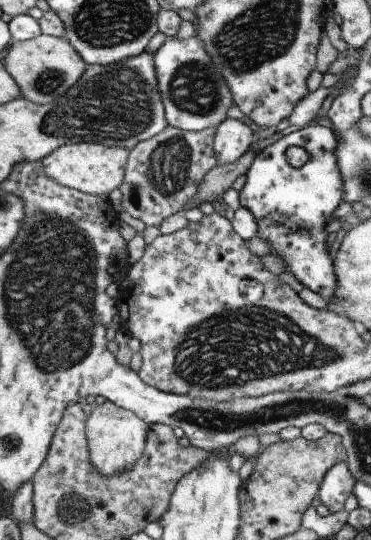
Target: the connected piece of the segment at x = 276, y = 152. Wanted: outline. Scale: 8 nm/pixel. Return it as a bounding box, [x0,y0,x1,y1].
[238,125,344,302]

